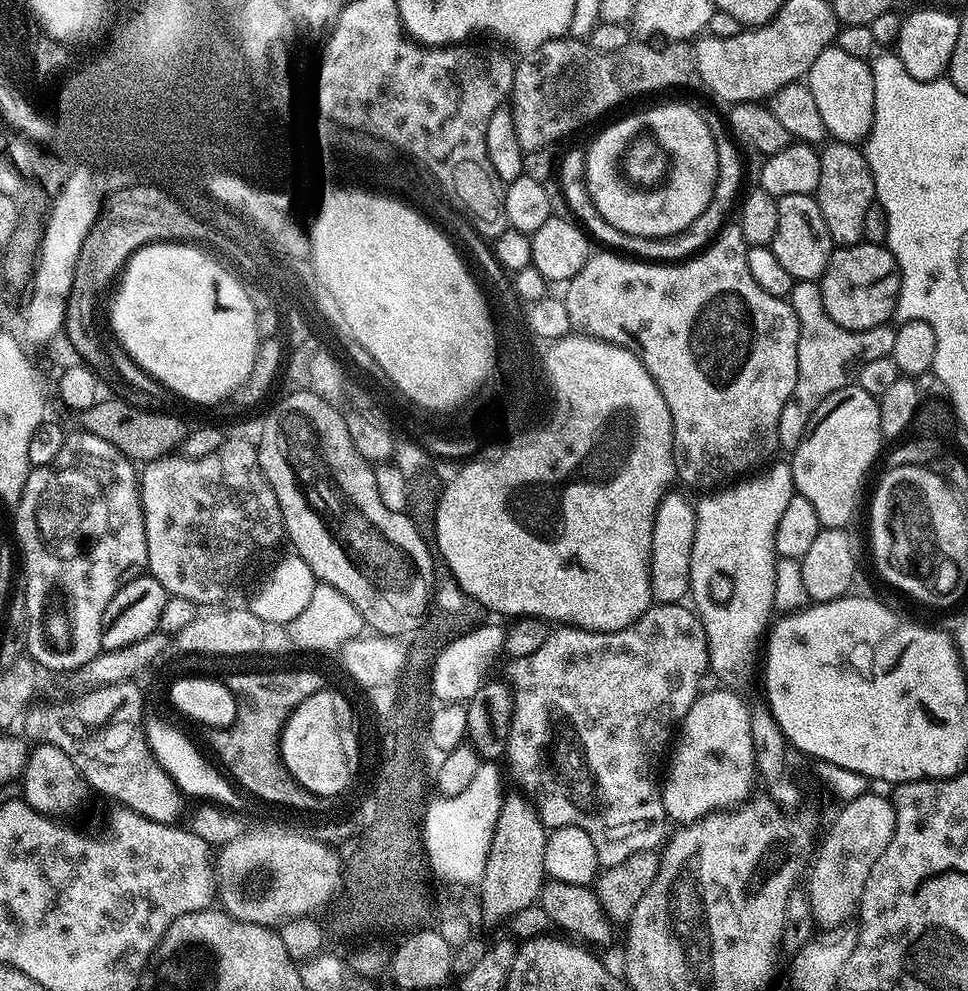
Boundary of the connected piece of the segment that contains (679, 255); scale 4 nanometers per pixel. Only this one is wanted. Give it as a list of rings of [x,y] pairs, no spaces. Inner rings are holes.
[[[712,112],[710,114],[707,113],[706,119],[718,150],[718,174],[716,175],[714,194],[710,198],[706,210],[702,210],[702,214],[698,214],[698,218],[694,218],[694,222],[690,222],[690,226],[686,226],[672,236],[635,236],[634,234],[626,234],[614,226],[604,228],[606,218],[602,218],[602,214],[598,214],[598,210],[588,193],[588,185],[584,183],[585,149],[583,147],[572,148],[564,157],[559,157],[558,178],[560,174],[560,192],[564,195],[564,200],[568,203],[569,210],[573,212],[571,215],[583,225],[587,235],[593,241],[601,240],[604,243],[601,245],[605,249],[615,250],[617,253],[627,254],[629,257],[639,258],[645,262],[683,262],[703,252],[724,231],[730,220],[728,215],[731,212],[733,215],[734,209],[738,204],[738,197],[742,192],[740,183],[744,180],[744,164],[740,161],[741,149],[736,141],[732,139],[726,127],[725,117],[721,113],[719,116],[718,113]]]

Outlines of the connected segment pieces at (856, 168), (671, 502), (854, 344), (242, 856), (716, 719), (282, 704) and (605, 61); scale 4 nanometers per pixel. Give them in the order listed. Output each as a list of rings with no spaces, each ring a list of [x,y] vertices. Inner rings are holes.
[[[828,142],[819,149],[820,177],[815,190],[818,210],[826,218],[826,230],[830,230],[833,245],[859,244],[864,240],[866,210],[876,200],[876,187],[868,159],[854,144]]]
[[[670,490],[662,498],[654,518],[652,535],[652,598],[658,604],[678,604],[689,595],[690,572],[696,537],[696,509],[682,493]]]
[[[797,280],[792,286],[792,295],[790,303],[794,314],[798,318],[798,378],[792,391],[792,397],[782,406],[782,415],[778,418],[778,438],[780,439],[780,448],[786,450],[795,450],[799,446],[810,427],[810,421],[815,417],[818,406],[834,390],[842,390],[846,385],[853,383],[862,366],[866,362],[875,362],[877,358],[886,358],[892,355],[894,350],[894,338],[896,337],[896,328],[891,323],[879,324],[870,330],[846,330],[826,314],[826,306],[822,302],[820,285],[815,280]]]
[[[255,828],[253,832],[244,830],[238,838],[221,847],[218,852],[220,857],[214,860],[218,904],[229,916],[275,929],[289,921],[304,919],[302,913],[311,913],[313,908],[318,908],[341,891],[345,873],[340,870],[340,856],[336,853],[339,851],[333,845],[312,844],[313,840],[300,840],[300,836],[292,836],[292,832],[283,832],[281,828]]]
[[[720,686],[717,692],[704,690],[697,696],[678,725],[678,735],[675,737],[674,747],[666,764],[666,775],[662,780],[664,811],[669,821],[687,826],[721,810],[732,810],[745,803],[743,800],[751,794],[752,787],[758,784],[755,748],[751,741],[751,716],[752,712],[744,705],[743,698],[735,696],[727,687]]]
[[[308,668],[284,672],[236,672],[226,680],[232,695],[236,697],[236,721],[231,728],[215,733],[214,750],[224,757],[253,791],[272,800],[288,801],[288,804],[314,806],[316,795],[306,790],[288,773],[280,757],[280,734],[292,711],[310,694],[325,691],[323,676]]]
[[[561,38],[559,40],[551,40],[542,45],[541,48],[537,48],[535,52],[525,55],[524,60],[516,60],[514,64],[514,71],[512,74],[512,94],[510,97],[510,111],[512,113],[512,121],[514,122],[514,130],[518,134],[518,146],[524,153],[530,151],[536,151],[539,148],[548,148],[552,146],[555,140],[560,140],[563,136],[568,136],[571,132],[576,132],[579,128],[584,128],[587,126],[591,120],[596,120],[599,116],[604,116],[607,114],[611,108],[616,108],[619,106],[623,100],[632,100],[635,96],[640,96],[643,92],[658,92],[661,88],[676,88],[679,84],[688,84],[691,80],[695,81],[697,79],[696,69],[694,67],[693,61],[684,52],[679,52],[679,47],[676,46],[664,46],[668,48],[648,48],[645,52],[640,52],[640,48],[636,45],[636,42],[630,42],[622,50],[617,52],[599,52],[594,50],[591,44],[583,40],[574,40],[571,38]]]

